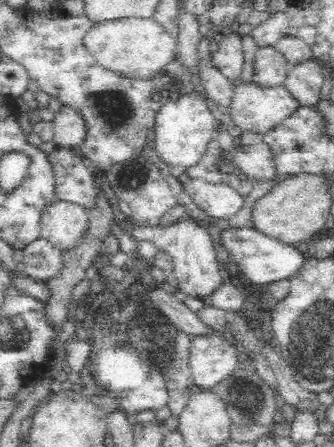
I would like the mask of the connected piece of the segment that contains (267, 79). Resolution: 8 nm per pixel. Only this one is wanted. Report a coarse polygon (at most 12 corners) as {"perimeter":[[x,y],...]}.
{"perimeter":[[273,46],[254,55],[252,81],[281,85],[290,65]]}

